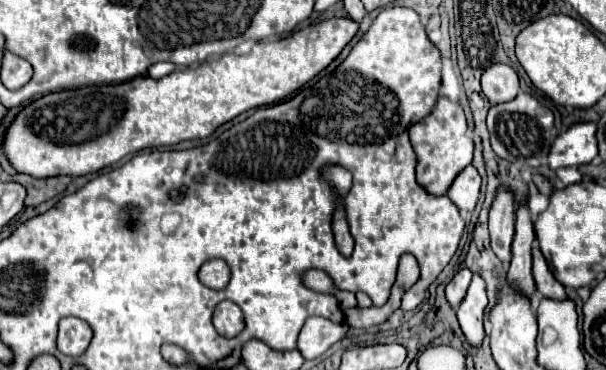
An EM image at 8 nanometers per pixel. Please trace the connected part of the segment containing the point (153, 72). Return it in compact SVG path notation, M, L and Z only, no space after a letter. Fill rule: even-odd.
M157 62L157 64L149 66L147 74L149 74L151 78L161 78L161 76L167 76L167 74L171 74L171 72L175 72L175 70L177 70L177 66L171 64L171 62Z

